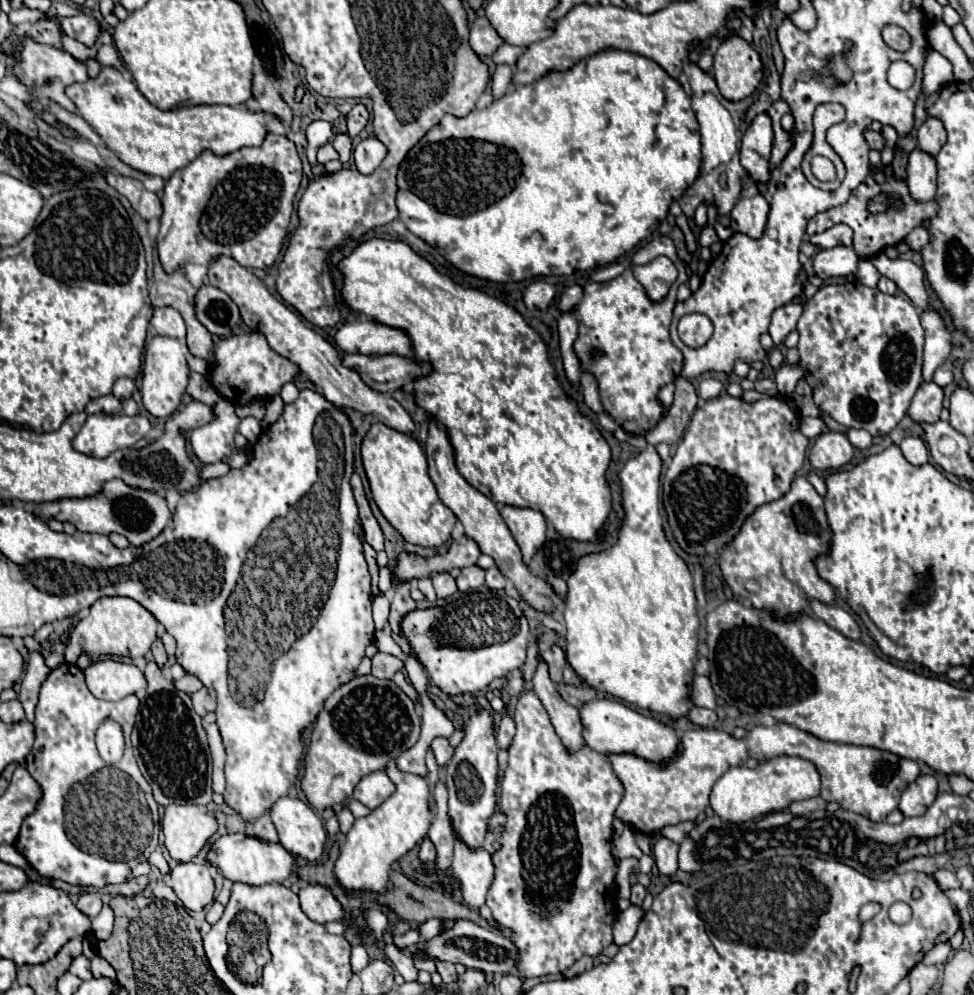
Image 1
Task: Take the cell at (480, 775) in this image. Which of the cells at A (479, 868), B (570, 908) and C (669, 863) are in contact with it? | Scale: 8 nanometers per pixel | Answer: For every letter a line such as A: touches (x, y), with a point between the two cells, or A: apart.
A: touches (467, 845)
B: touches (497, 792)
C: apart

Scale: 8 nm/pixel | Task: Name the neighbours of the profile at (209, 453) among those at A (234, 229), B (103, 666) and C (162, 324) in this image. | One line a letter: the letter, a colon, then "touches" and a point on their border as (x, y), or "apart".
A: apart
B: apart
C: apart

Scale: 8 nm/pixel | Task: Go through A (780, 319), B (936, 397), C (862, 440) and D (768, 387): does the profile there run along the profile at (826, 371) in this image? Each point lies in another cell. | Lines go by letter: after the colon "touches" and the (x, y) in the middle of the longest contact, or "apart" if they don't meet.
A: touches (799, 316)
B: touches (913, 398)
C: touches (863, 429)
D: apart

